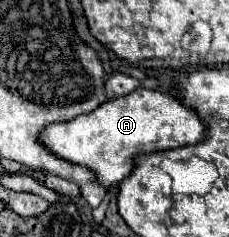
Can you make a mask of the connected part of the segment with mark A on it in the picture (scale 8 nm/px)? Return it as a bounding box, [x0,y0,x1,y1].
[40,87,206,187]

